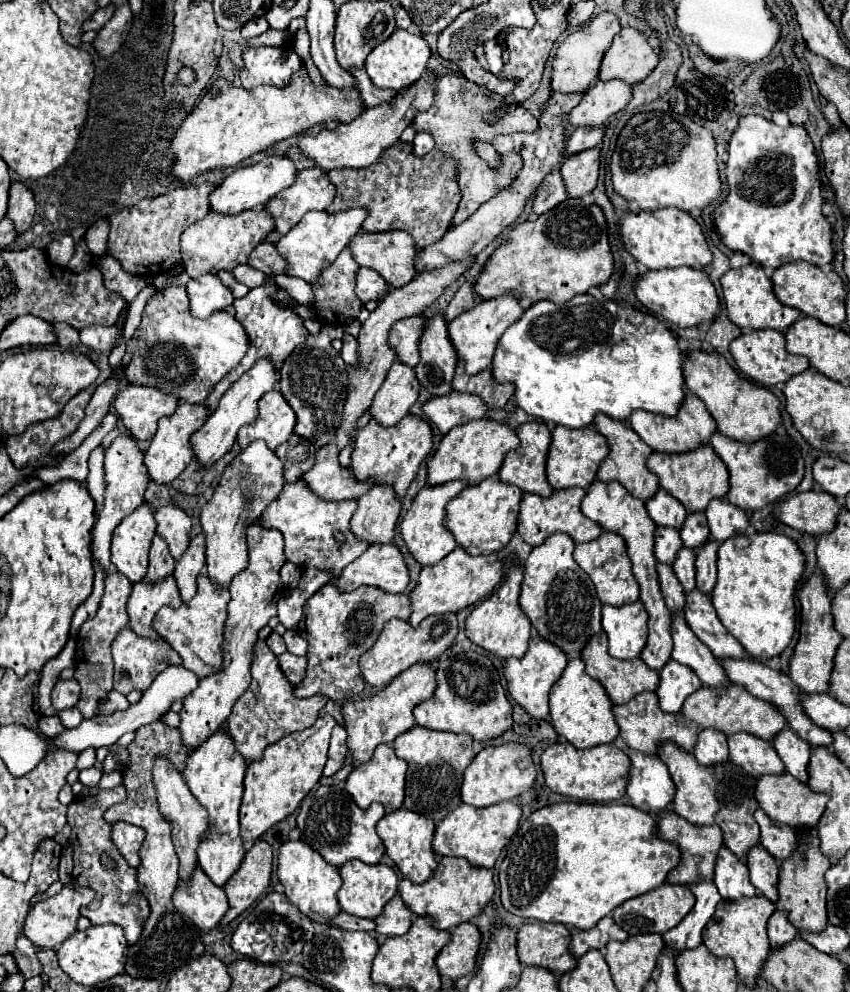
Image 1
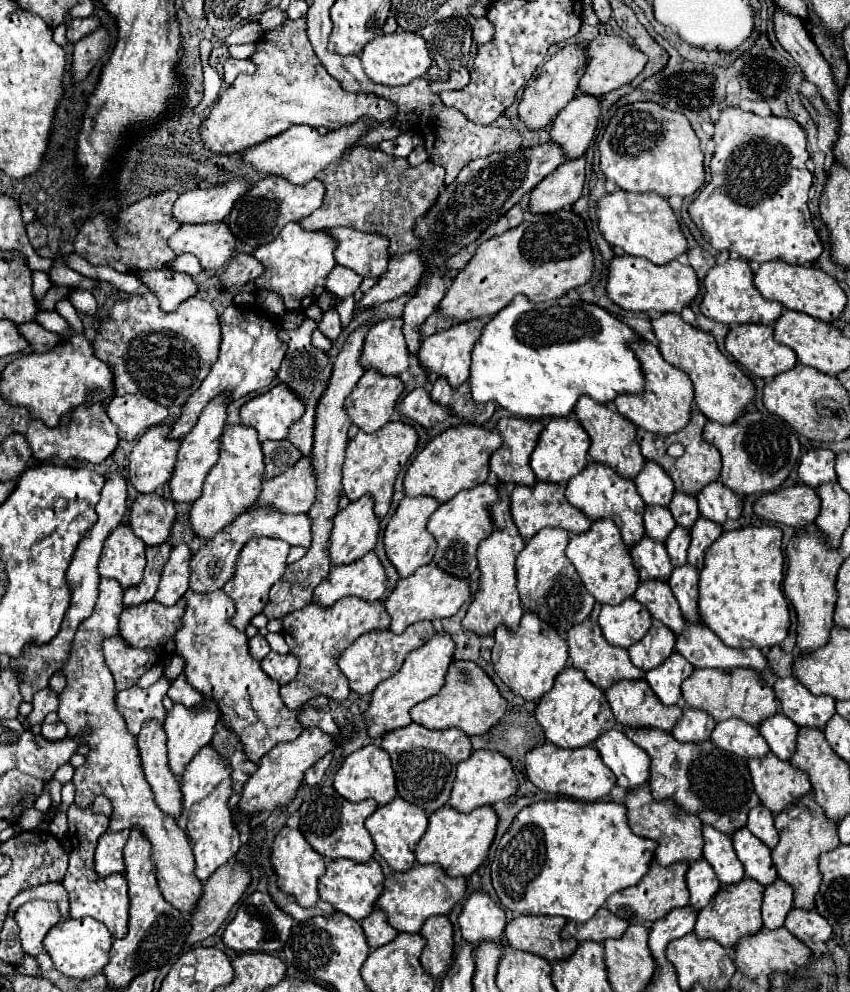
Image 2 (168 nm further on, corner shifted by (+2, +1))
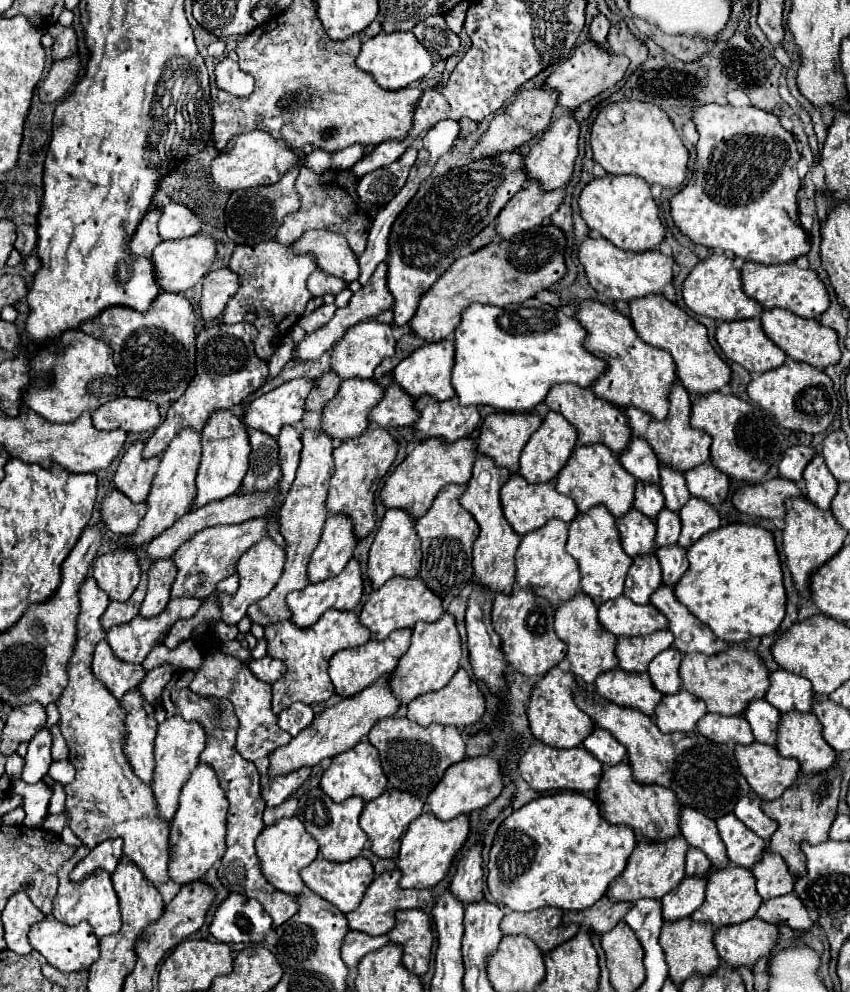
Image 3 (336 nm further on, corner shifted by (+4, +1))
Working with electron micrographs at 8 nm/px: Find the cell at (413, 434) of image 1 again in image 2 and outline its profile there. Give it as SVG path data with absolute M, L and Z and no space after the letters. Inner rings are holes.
M401 420L389 422L373 434L359 430L359 434L347 444L347 458L343 464L343 492L353 502L359 500L363 494L371 494L375 498L375 514L383 518L391 506L393 484L411 454L417 450L417 442L419 436L415 428Z

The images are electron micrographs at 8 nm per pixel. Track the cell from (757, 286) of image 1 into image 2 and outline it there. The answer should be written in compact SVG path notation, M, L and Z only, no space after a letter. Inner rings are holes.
M729 258L723 266L717 264L709 270L705 276L705 294L701 302L701 312L721 324L733 326L733 324L769 324L783 314L783 304L771 302L759 294L759 290L753 286L753 270L747 260L741 258Z

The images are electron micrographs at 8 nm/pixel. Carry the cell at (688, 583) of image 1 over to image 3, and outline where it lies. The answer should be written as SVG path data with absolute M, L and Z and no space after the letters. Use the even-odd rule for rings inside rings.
M663 508L661 514L657 514L655 526L657 526L657 534L655 534L657 546L677 544L677 538L679 538L679 532L681 532L681 520L679 520L677 512Z

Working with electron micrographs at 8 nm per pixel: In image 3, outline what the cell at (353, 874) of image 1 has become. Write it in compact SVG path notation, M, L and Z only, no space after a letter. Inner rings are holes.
M317 856L309 866L305 866L305 870L301 870L301 880L305 882L305 886L311 888L321 898L325 898L327 902L331 902L333 906L337 906L341 912L351 912L359 906L359 902L361 902L365 890L369 888L369 884L373 882L373 878L375 878L373 866L363 856L347 860L347 862L329 862L329 860Z

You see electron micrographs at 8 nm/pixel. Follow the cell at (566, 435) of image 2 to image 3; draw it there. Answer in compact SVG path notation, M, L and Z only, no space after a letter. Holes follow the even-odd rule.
M547 412L541 426L527 440L527 444L523 448L523 454L519 456L519 474L531 484L555 480L557 472L565 466L565 462L569 460L575 446L577 446L577 430L561 414Z

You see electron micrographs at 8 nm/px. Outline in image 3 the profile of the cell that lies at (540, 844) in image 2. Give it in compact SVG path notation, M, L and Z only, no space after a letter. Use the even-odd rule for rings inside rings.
M579 792L541 796L515 810L499 826L489 852L487 886L495 902L519 912L543 906L585 910L623 872L633 848L633 830L605 822L599 806L587 796Z

